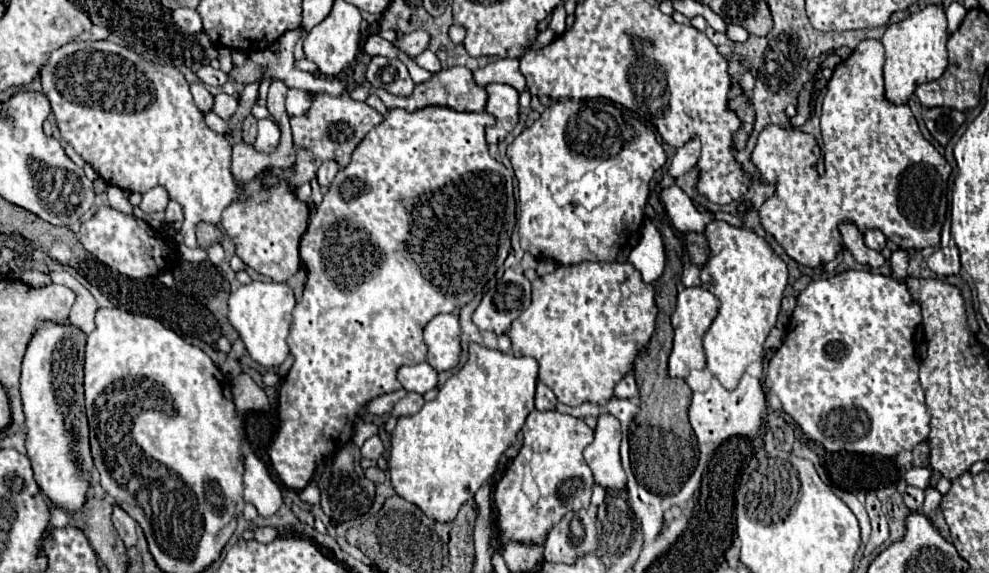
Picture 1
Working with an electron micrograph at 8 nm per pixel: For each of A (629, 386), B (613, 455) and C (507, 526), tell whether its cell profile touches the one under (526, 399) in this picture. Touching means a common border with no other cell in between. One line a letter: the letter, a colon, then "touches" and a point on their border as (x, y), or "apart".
A: apart
B: apart
C: touches (525, 418)

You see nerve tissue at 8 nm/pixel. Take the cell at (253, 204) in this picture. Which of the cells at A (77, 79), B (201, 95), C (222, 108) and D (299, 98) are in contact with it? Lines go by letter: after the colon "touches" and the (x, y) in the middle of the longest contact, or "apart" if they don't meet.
A: touches (230, 202)
B: apart
C: apart
D: touches (307, 109)

